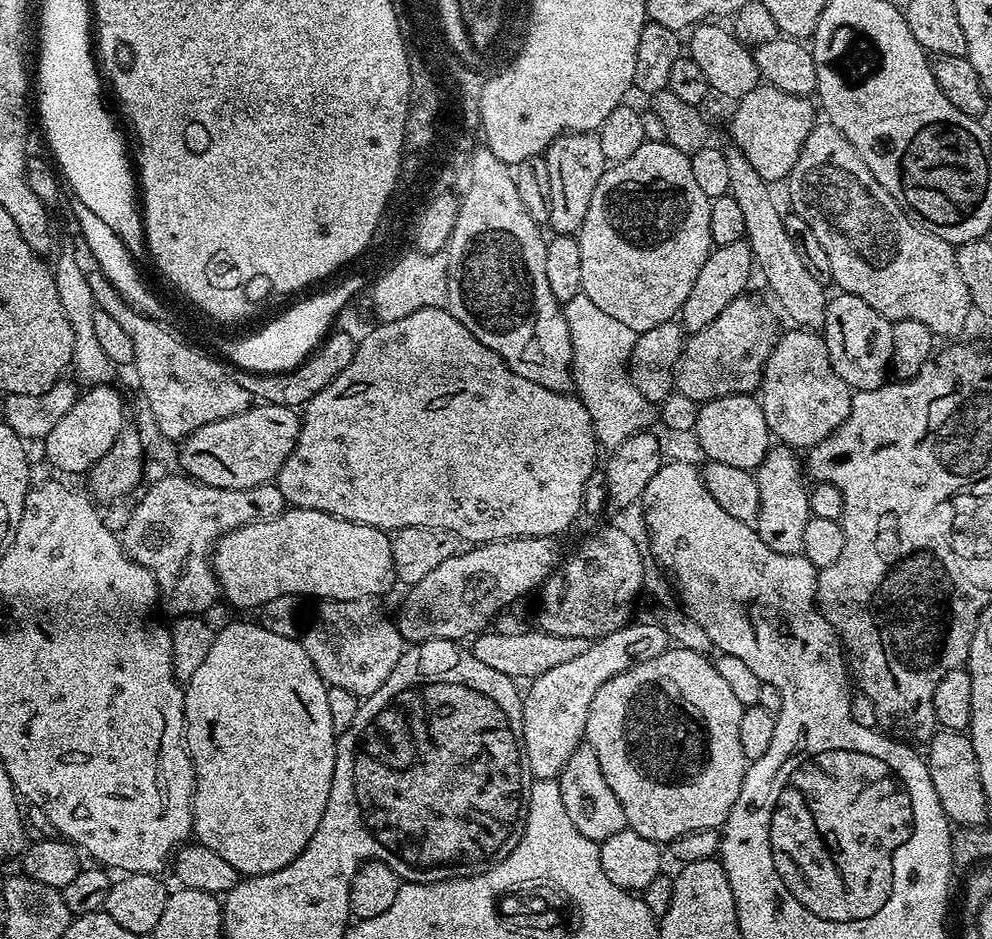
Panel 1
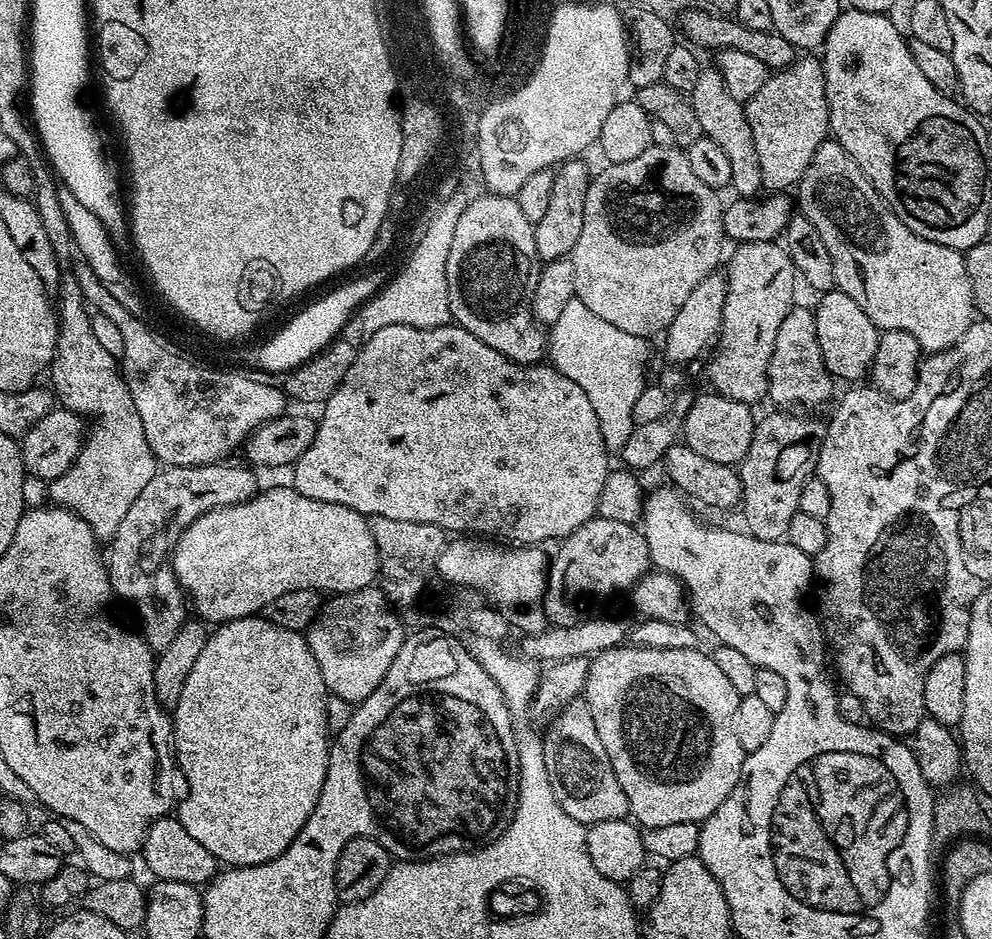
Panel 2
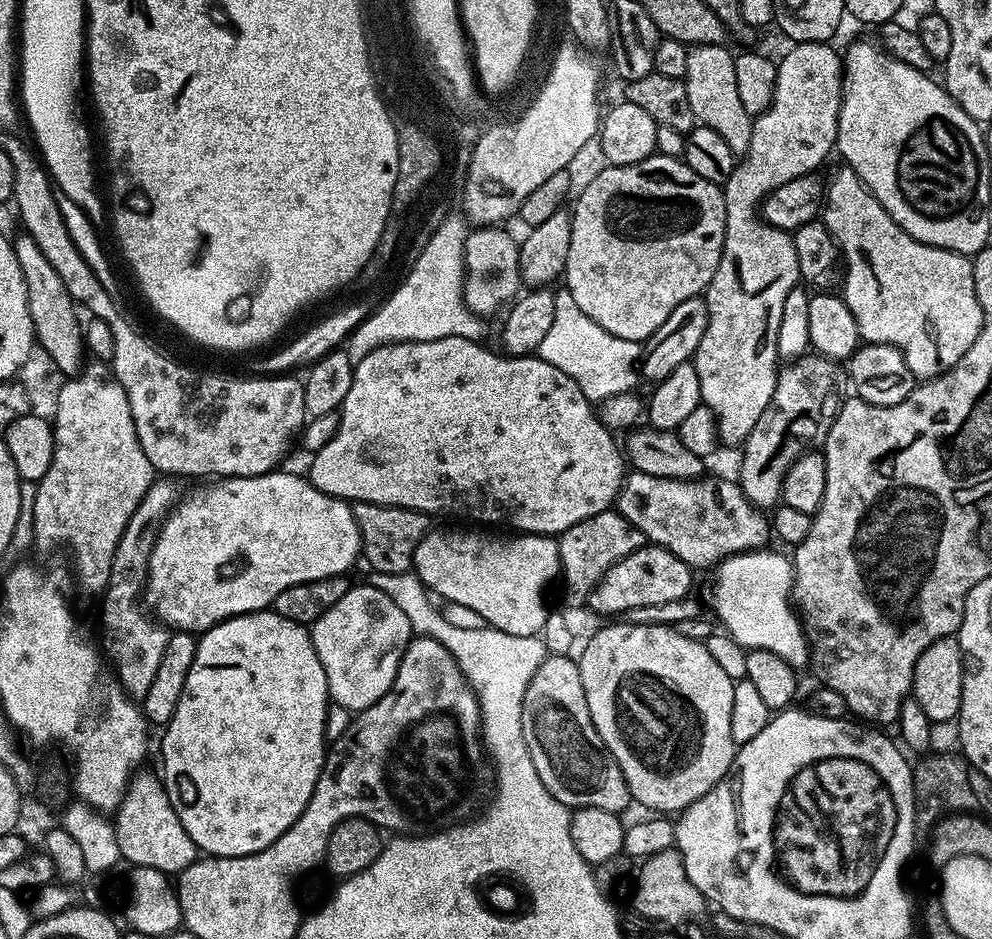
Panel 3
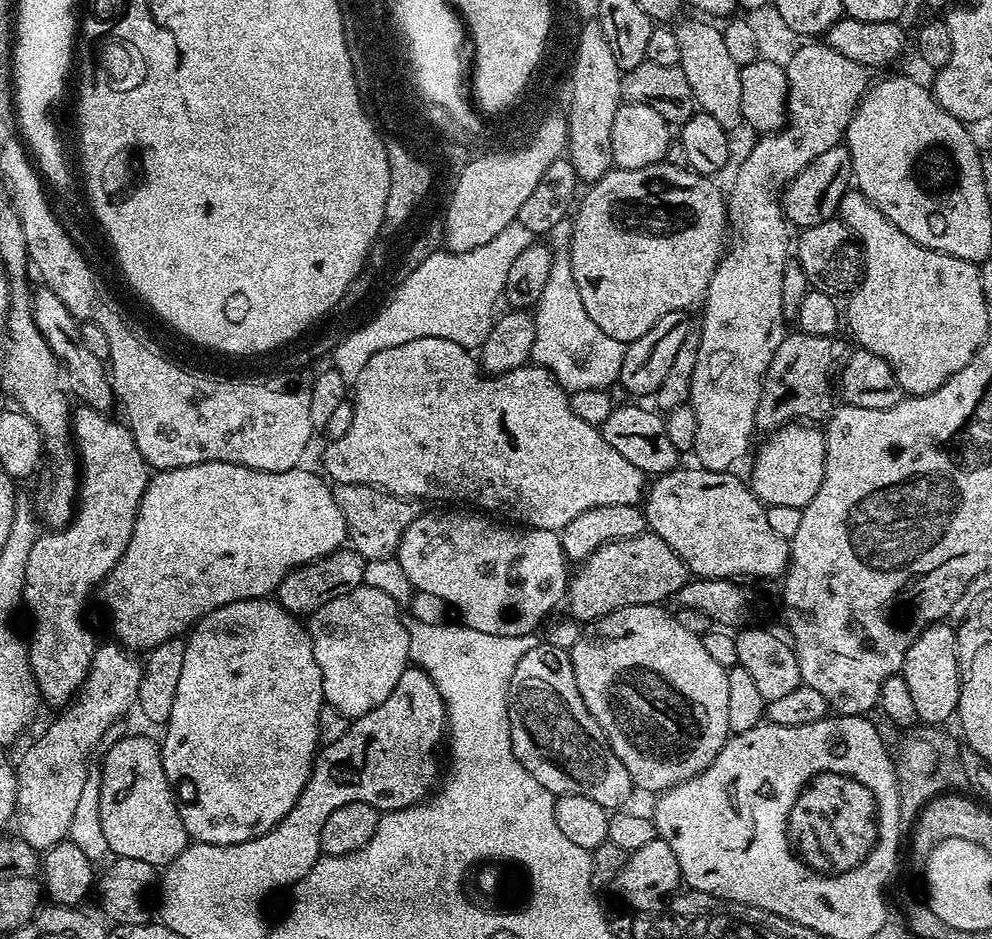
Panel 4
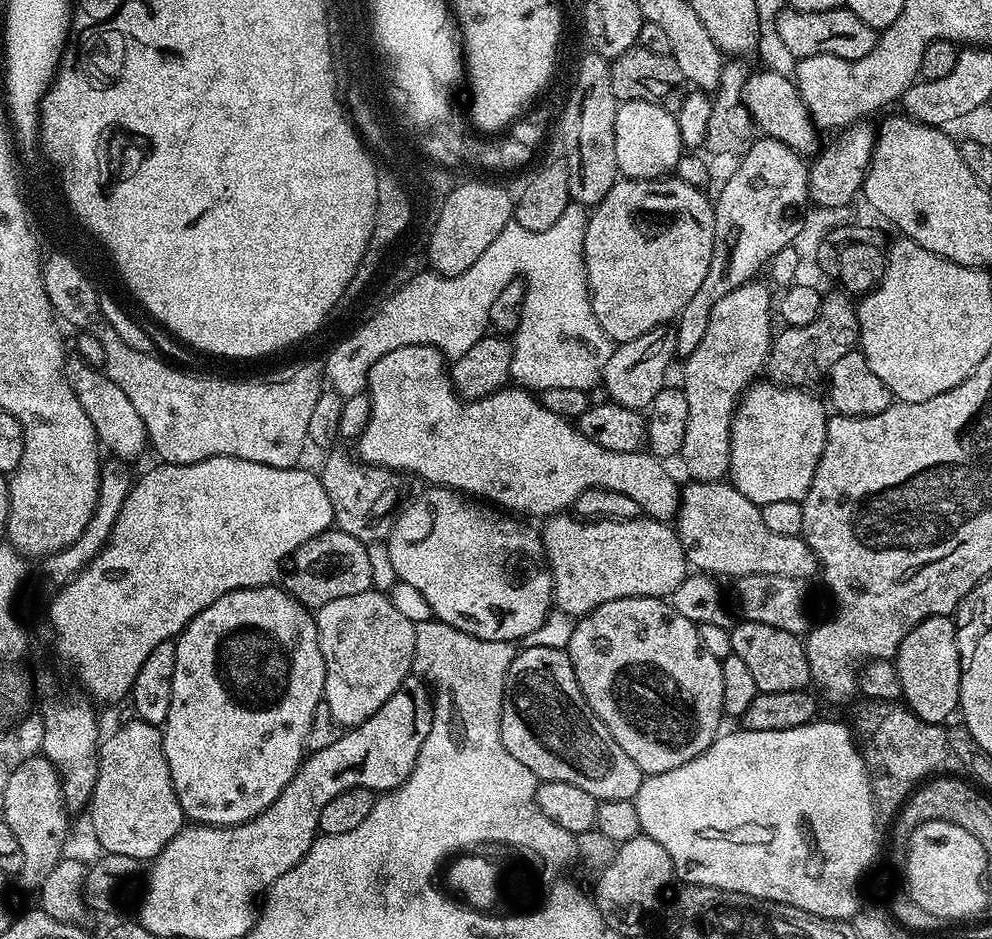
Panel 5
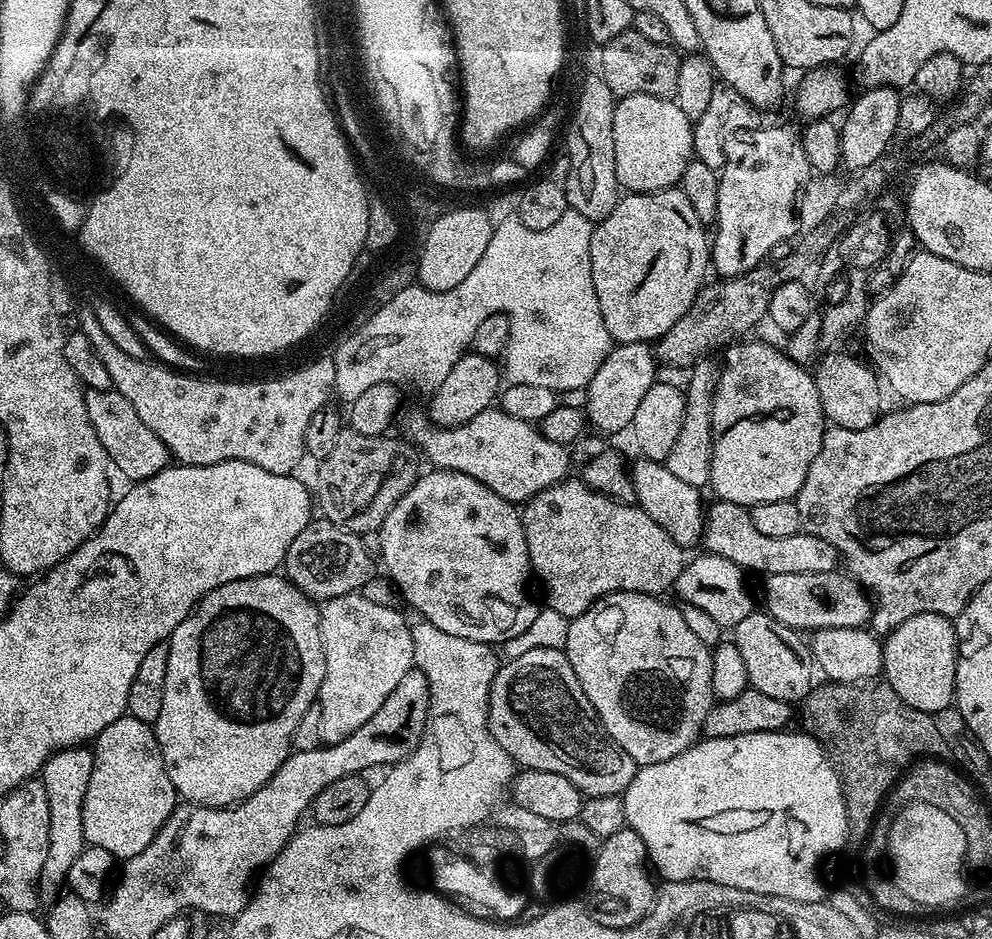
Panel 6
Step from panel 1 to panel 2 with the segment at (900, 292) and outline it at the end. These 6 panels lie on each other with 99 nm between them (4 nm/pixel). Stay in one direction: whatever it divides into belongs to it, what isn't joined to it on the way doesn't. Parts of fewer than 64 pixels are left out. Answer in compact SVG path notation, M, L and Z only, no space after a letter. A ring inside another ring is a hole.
M834 138L825 140L822 146L818 146L818 150L814 150L814 158L810 158L810 166L806 166L806 170L802 174L798 185L798 191L800 191L800 200L798 196L798 208L799 211L806 217L810 218L810 222L814 222L814 226L818 226L818 234L822 234L822 242L826 242L826 250L830 250L830 258L834 262L834 278L836 279L836 288L839 291L845 292L850 298L854 298L854 302L858 302L858 306L862 306L862 310L866 310L866 315L869 316L870 322L874 322L876 327L881 330L906 330L910 334L914 334L914 338L918 338L921 349L925 353L931 354L933 352L944 352L950 346L954 346L962 338L962 334L966 334L966 330L974 322L974 305L972 303L972 287L970 286L970 278L966 274L966 262L964 261L964 253L960 252L956 248L950 246L942 246L938 242L930 242L926 238L922 238L918 234L914 234L914 230L910 230L910 226L906 226L902 222L902 218L898 218L892 213L892 207L887 204L884 199L878 194L878 190L874 190L874 186L866 178L866 174L862 174L862 170L858 166L858 162L854 162L854 158L850 158L850 154L841 146Z

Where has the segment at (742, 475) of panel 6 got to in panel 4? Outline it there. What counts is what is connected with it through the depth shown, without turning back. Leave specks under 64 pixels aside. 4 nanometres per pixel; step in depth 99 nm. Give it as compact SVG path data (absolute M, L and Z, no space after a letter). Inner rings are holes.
M793 422L785 424L783 428L777 428L775 432L767 437L768 440L760 449L757 447L756 461L752 464L752 480L750 487L752 493L760 499L760 503L767 506L794 506L803 508L811 502L814 494L818 494L818 486L822 486L824 477L824 463L826 462L826 436L819 427L808 422Z

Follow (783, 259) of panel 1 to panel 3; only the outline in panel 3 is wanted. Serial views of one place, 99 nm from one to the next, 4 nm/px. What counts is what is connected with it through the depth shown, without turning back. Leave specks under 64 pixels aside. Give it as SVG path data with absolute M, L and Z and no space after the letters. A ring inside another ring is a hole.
M698 44L689 47L683 81L686 98L697 125L714 130L714 134L718 134L734 154L743 154L750 146L754 118L746 110L746 106L742 106L742 98L738 98L738 80L734 74L736 56L726 49L724 44Z

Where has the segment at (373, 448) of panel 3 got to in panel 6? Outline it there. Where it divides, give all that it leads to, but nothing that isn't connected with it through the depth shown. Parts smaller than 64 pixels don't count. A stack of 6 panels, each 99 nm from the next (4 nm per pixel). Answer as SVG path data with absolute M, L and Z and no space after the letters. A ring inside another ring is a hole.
M498 406L490 407L482 414L474 414L474 418L470 418L470 422L462 422L453 428L427 427L418 429L414 440L423 459L425 461L428 459L432 463L429 465L470 474L470 478L482 482L482 486L494 490L494 494L498 494L504 500L527 502L534 494L554 486L569 475L569 449L565 445L552 442L550 438L546 438L540 433L537 425L526 422L517 416L511 416L509 412L502 411ZM643 458L637 461L630 468L636 504L646 510L646 514L650 514L650 518L654 518L654 522L658 522L658 526L662 526L662 530L666 530L666 534L670 534L670 538L674 538L680 548L691 550L695 544L699 545L704 538L706 515L706 500L700 497L703 496L701 489L680 481L676 475L670 474L661 461Z

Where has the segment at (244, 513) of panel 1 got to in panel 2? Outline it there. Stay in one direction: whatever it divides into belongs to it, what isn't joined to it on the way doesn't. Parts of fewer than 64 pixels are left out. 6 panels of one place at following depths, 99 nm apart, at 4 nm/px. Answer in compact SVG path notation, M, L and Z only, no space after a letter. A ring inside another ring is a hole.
M221 462L202 466L178 466L177 468L161 467L156 476L150 478L150 483L142 489L142 494L138 494L137 500L130 505L126 518L118 522L118 530L114 538L107 541L106 567L112 591L117 597L121 596L136 611L136 616L140 619L138 631L146 643L152 647L153 653L158 654L166 650L166 646L170 646L170 641L174 639L174 634L178 634L178 630L190 616L190 601L176 580L170 563L176 540L202 514L215 508L241 504L261 491L262 484L256 481L255 474L257 473L251 467L243 463L242 465L232 463Z

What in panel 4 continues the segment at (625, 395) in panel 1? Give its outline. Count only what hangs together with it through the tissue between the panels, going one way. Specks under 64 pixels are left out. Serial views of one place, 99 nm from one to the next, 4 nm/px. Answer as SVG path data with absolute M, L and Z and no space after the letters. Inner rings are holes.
M560 250L557 256L555 253L546 290L542 290L542 298L534 306L534 315L536 333L531 359L539 367L548 369L565 392L571 394L595 388L608 390L613 387L611 384L615 385L619 381L626 345L610 338L610 334L605 334L603 330L598 330L590 314L586 314L567 251Z

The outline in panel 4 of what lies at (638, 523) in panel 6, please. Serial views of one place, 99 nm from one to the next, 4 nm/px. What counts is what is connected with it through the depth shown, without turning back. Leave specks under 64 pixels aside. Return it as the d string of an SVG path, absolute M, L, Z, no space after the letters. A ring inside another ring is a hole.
M645 530L640 536L631 536L625 540L612 540L603 544L597 552L590 554L579 565L580 573L571 577L566 593L566 604L572 607L570 616L579 622L591 622L618 610L622 606L638 606L639 604L663 605L671 601L672 595L690 579L688 567L662 542L662 538Z

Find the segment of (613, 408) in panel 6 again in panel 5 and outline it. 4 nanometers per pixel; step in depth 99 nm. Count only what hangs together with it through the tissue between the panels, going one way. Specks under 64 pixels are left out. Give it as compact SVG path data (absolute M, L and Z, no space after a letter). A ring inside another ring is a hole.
M671 327L655 328L642 338L634 338L625 344L616 344L612 349L610 362L606 362L602 377L602 388L607 399L637 410L647 409L654 398L666 387L668 367L676 356L676 334Z

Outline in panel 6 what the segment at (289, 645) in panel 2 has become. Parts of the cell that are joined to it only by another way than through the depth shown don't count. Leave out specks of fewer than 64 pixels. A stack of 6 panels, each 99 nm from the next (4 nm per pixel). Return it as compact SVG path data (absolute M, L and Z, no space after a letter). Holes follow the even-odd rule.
M280 574L242 578L234 582L226 582L226 586L218 586L210 590L196 603L191 614L182 621L168 637L168 661L166 662L166 698L162 698L162 714L158 714L154 731L160 753L166 766L166 774L170 774L170 782L176 788L177 797L189 804L201 804L207 808L231 808L250 798L286 762L292 747L292 735L302 722L302 714L317 703L322 678L324 677L324 651L320 637L320 610L314 601L302 590L292 585L291 580Z

